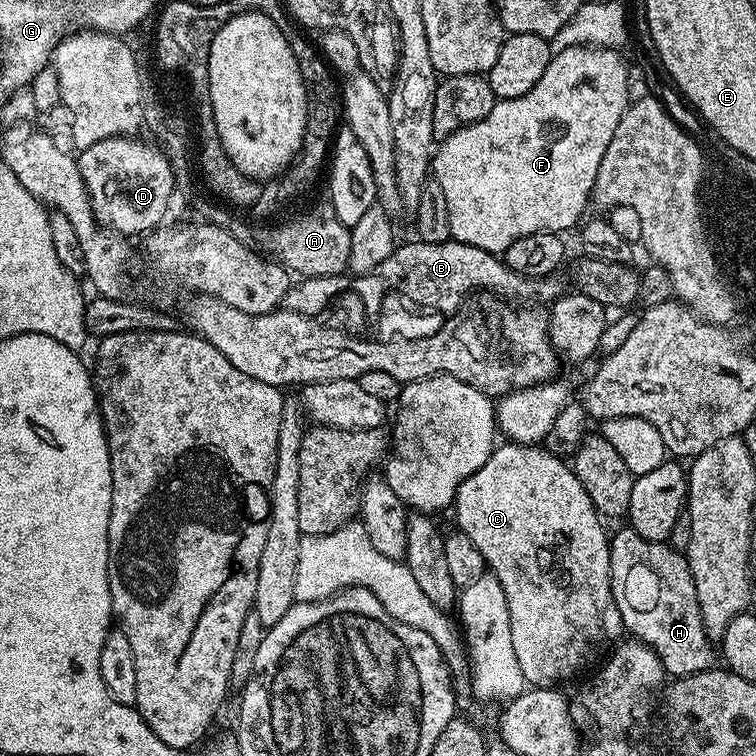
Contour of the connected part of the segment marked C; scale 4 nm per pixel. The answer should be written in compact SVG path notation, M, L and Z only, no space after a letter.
M503 443L494 448L488 455L486 465L482 469L472 472L470 478L456 489L457 529L462 531L474 546L481 551L485 565L491 575L498 578L502 590L506 593L507 609L510 610L511 638L513 639L514 654L518 657L518 666L521 667L523 678L531 687L547 688L555 687L564 680L570 679L592 663L600 654L605 655L614 643L617 643L623 635L621 614L618 612L617 603L613 600L612 579L610 578L610 552L611 544L608 532L604 530L601 515L593 506L586 488L575 476L571 465L566 463L557 453L539 445Z

